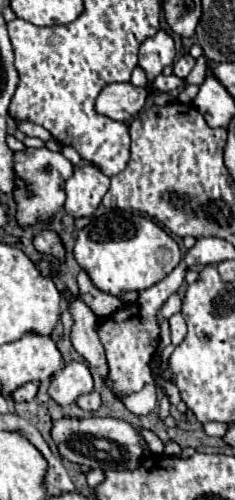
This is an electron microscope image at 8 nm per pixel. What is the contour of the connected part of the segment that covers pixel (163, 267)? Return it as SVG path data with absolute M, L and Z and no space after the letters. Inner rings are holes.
M112 210L94 216L90 224L78 232L74 258L98 290L120 298L124 292L142 292L170 274L180 262L180 248L150 218L134 212Z

